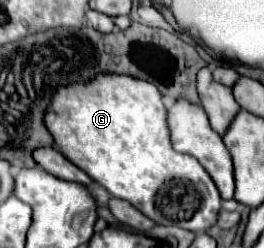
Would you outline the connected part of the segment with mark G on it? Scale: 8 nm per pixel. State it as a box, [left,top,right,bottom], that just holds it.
[43,74,221,232]

